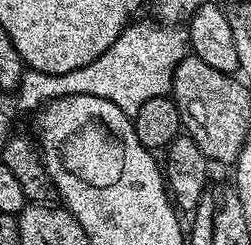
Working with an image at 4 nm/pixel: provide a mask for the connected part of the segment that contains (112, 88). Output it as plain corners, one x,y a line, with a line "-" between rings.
158,20
138,21
131,21
116,40
116,44
112,44
108,52
96,56
92,64
84,64
84,68
76,68
63,74
23,69
22,79
16,91
19,108
37,112
47,102
54,102
57,98
83,94
112,100
116,108
132,116
140,108
140,104
145,104
147,100
169,95
174,70
188,57
187,31

